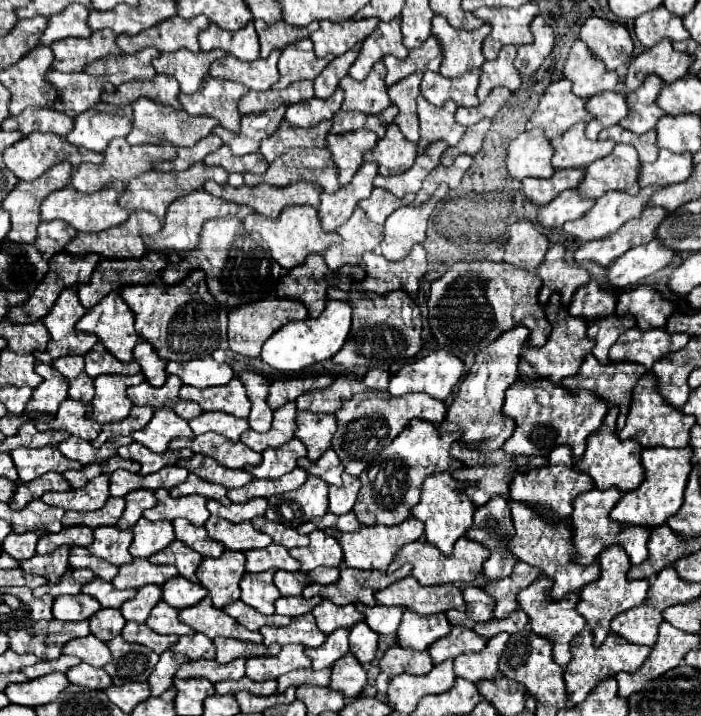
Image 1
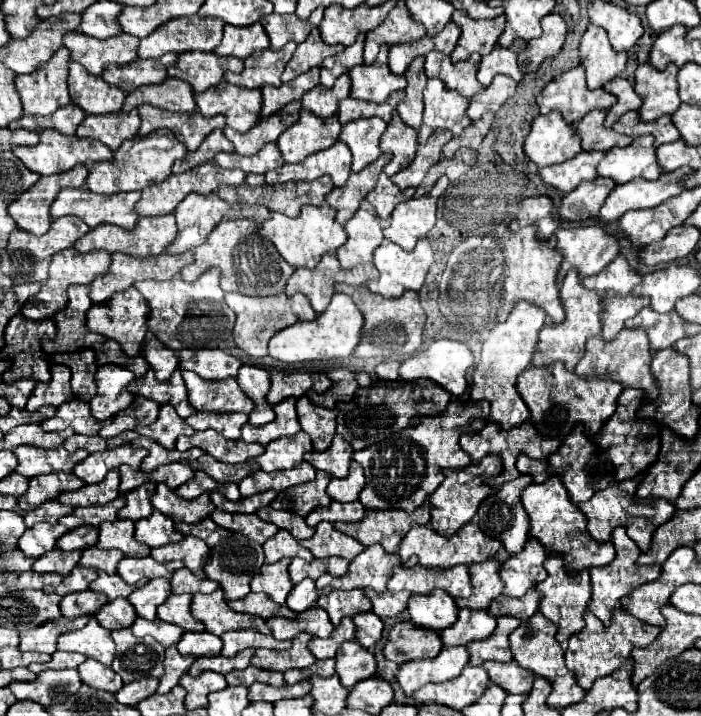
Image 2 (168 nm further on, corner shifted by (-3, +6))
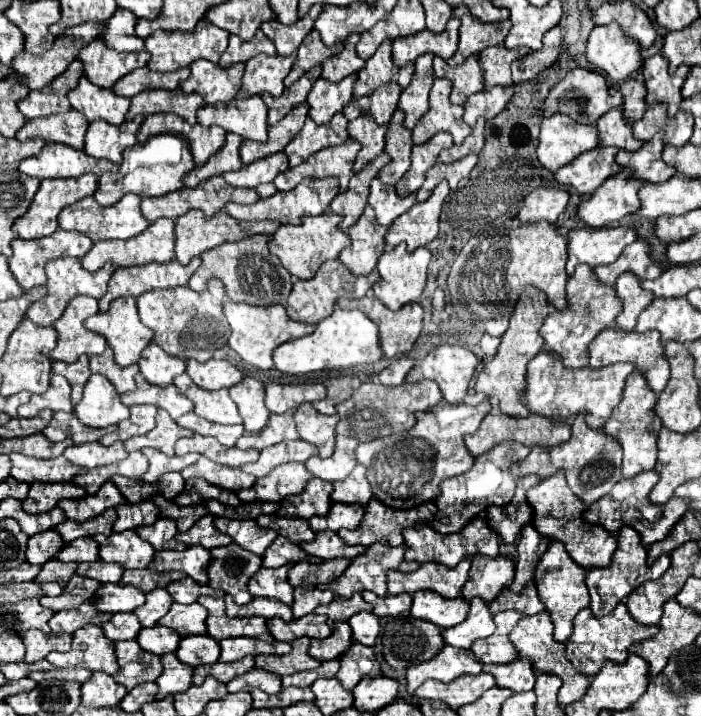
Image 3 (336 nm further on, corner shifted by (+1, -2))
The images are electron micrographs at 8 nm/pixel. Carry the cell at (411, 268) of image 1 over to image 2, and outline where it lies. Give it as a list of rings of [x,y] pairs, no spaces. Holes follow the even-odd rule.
[[[421,238],[411,252],[401,250],[401,246],[393,244],[393,242],[383,242],[373,252],[373,264],[379,270],[379,278],[367,282],[367,288],[371,292],[377,292],[377,294],[385,296],[385,298],[397,298],[405,290],[421,290],[431,262],[433,262],[433,250],[431,250],[431,246],[429,246],[429,242],[425,238]]]

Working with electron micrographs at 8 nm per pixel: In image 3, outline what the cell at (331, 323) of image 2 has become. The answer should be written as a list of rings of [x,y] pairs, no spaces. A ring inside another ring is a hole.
[[[335,306],[335,312],[317,324],[315,332],[297,340],[289,340],[275,348],[273,362],[275,368],[283,374],[297,376],[319,370],[339,370],[351,368],[357,364],[369,364],[383,358],[383,350],[379,346],[379,330],[377,326],[359,310],[343,310]]]

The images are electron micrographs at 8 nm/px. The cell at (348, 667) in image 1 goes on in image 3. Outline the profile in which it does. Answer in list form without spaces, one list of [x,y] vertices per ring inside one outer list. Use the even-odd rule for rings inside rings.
[[[353,642],[351,648],[341,656],[341,668],[339,668],[339,672],[337,672],[335,678],[343,684],[345,690],[353,690],[359,684],[359,680],[363,678],[359,666],[357,666],[357,662],[359,662],[361,656],[369,656],[373,660],[375,658],[373,648],[361,646],[359,642]]]

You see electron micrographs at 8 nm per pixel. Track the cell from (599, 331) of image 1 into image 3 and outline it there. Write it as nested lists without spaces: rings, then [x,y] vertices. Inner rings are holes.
[[[633,272],[621,274],[615,284],[617,294],[623,298],[623,310],[617,316],[617,328],[635,330],[639,314],[653,302],[653,292],[639,286],[639,278]]]

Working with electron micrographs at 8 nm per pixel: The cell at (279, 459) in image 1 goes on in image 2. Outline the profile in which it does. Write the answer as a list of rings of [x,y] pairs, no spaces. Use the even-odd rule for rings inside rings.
[[[297,432],[295,436],[285,436],[269,442],[265,446],[265,452],[257,456],[255,462],[265,472],[289,470],[293,466],[299,466],[303,462],[303,454],[311,450],[313,450],[311,438],[305,432]]]

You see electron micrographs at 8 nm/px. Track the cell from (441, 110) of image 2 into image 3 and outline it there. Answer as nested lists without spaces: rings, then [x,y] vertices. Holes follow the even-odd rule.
[[[437,78],[433,88],[431,88],[431,98],[429,98],[429,112],[417,122],[413,128],[413,142],[415,144],[425,144],[431,136],[437,132],[449,132],[455,138],[455,144],[461,144],[471,128],[463,122],[463,106],[455,106],[449,100],[451,94],[451,82],[447,78]]]

